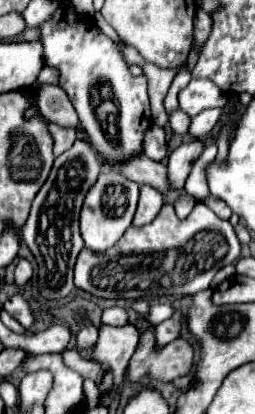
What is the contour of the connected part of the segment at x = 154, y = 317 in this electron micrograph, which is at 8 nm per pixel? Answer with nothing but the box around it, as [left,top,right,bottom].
[149,303,173,325]

